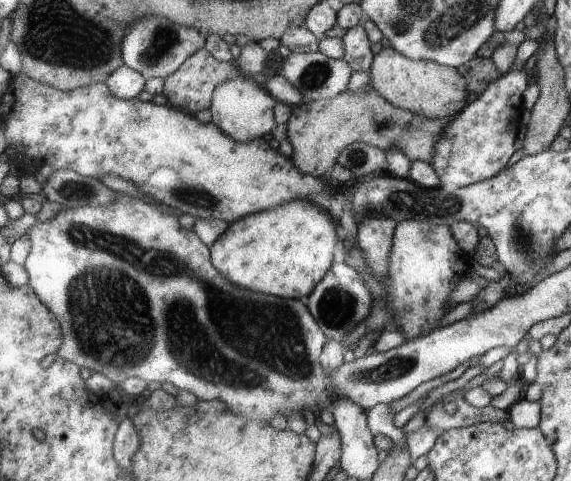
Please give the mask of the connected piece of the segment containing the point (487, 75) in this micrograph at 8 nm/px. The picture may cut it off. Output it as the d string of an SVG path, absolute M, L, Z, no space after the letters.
M475 56L471 61L459 67L461 75L468 81L468 91L481 95L488 85L498 81L506 73L501 70L492 58Z

